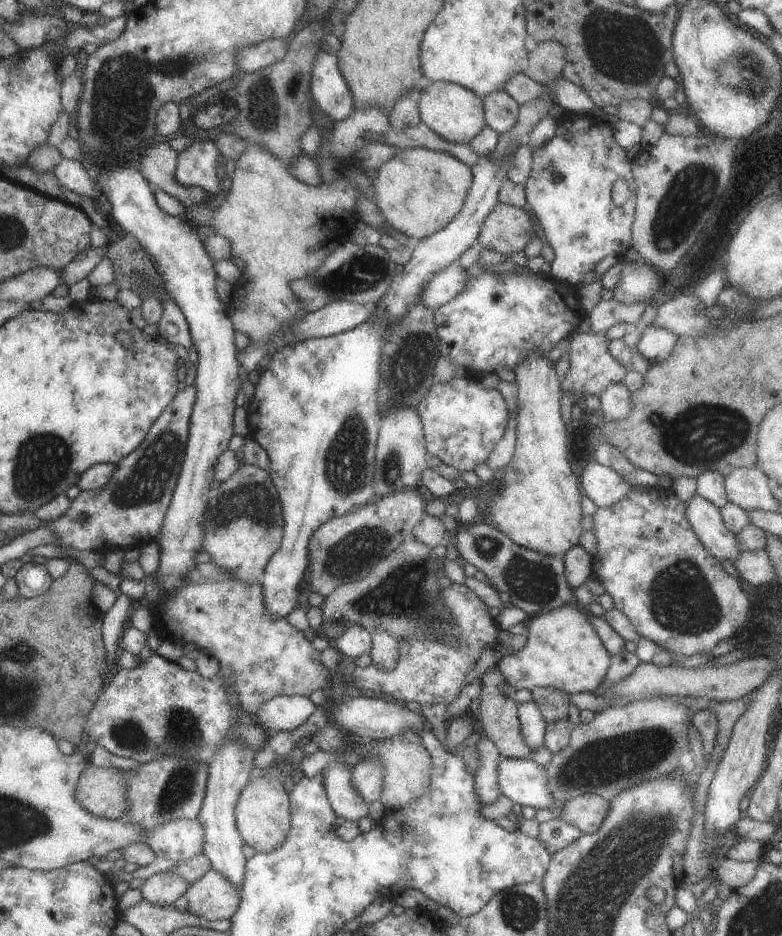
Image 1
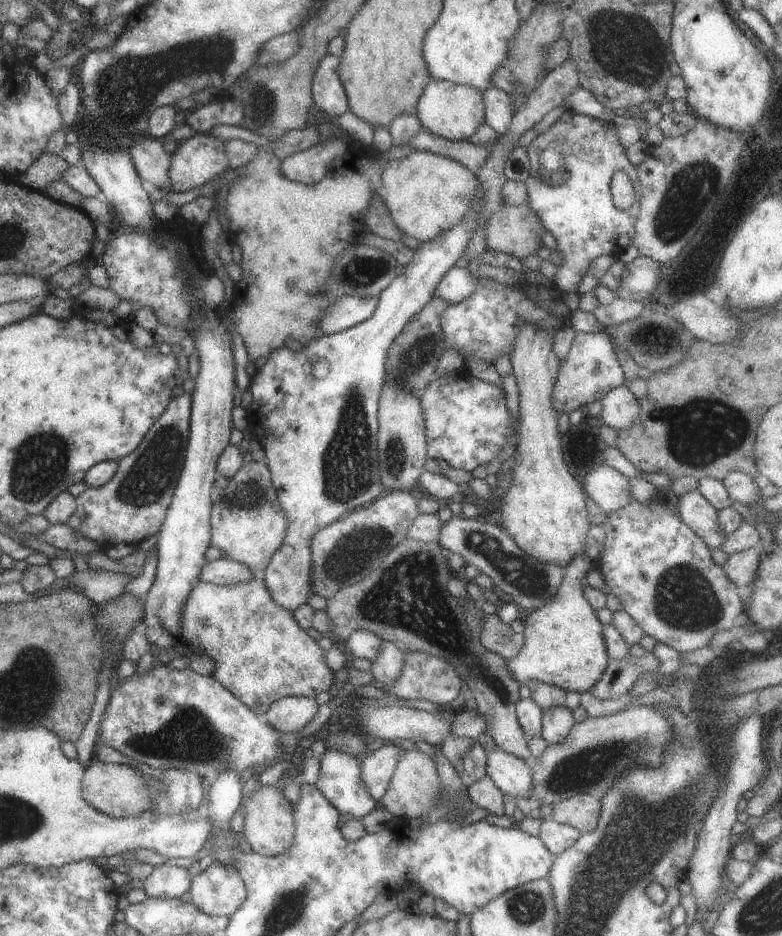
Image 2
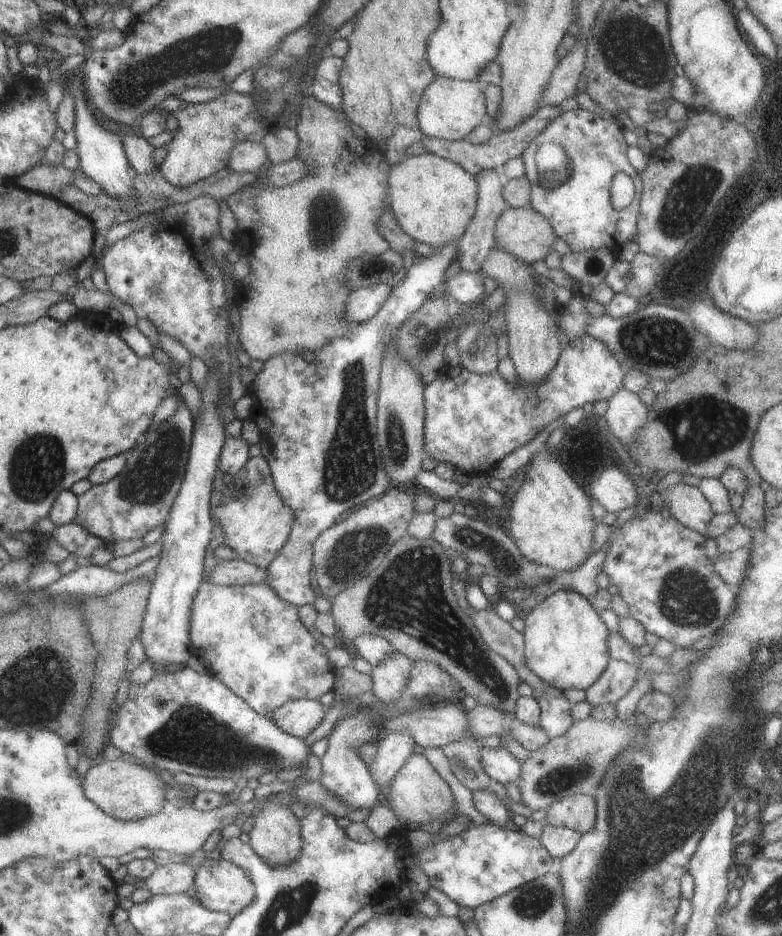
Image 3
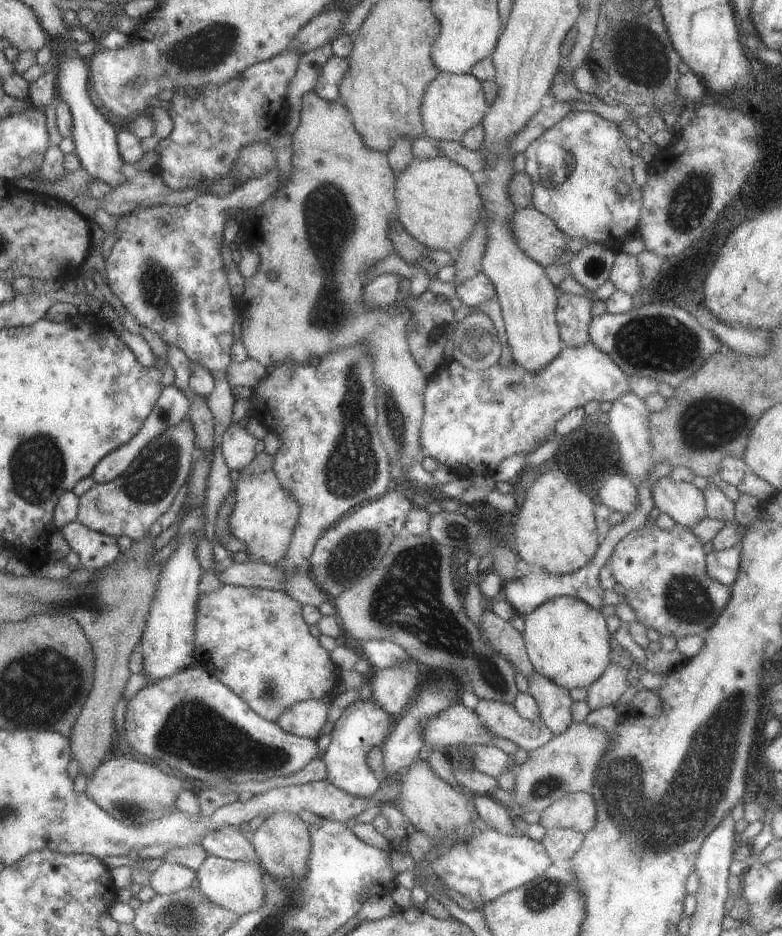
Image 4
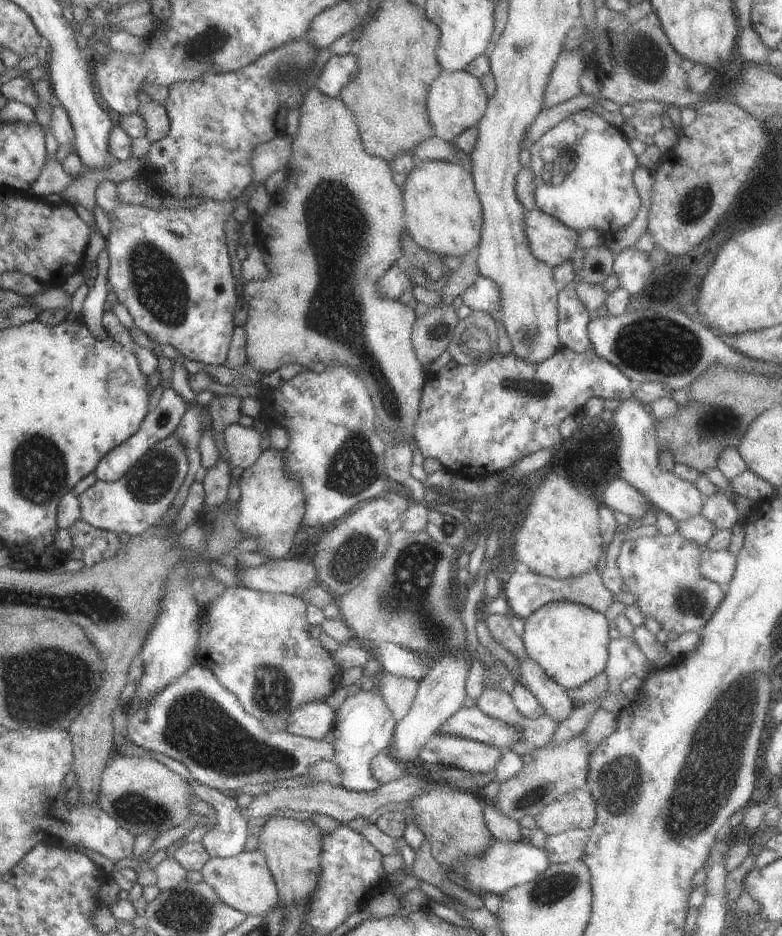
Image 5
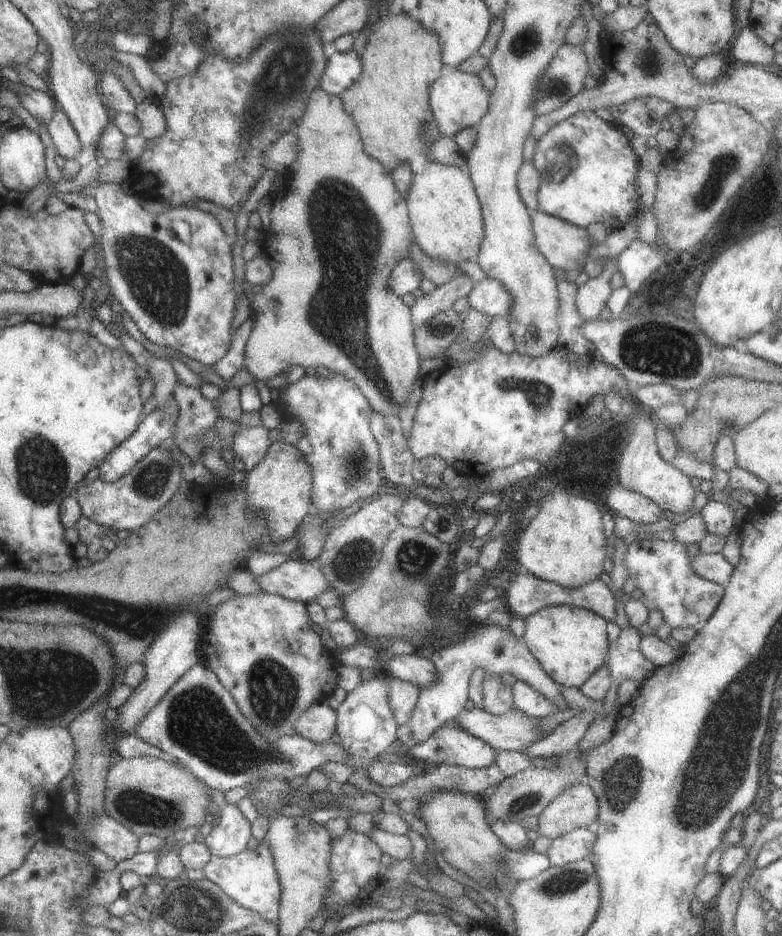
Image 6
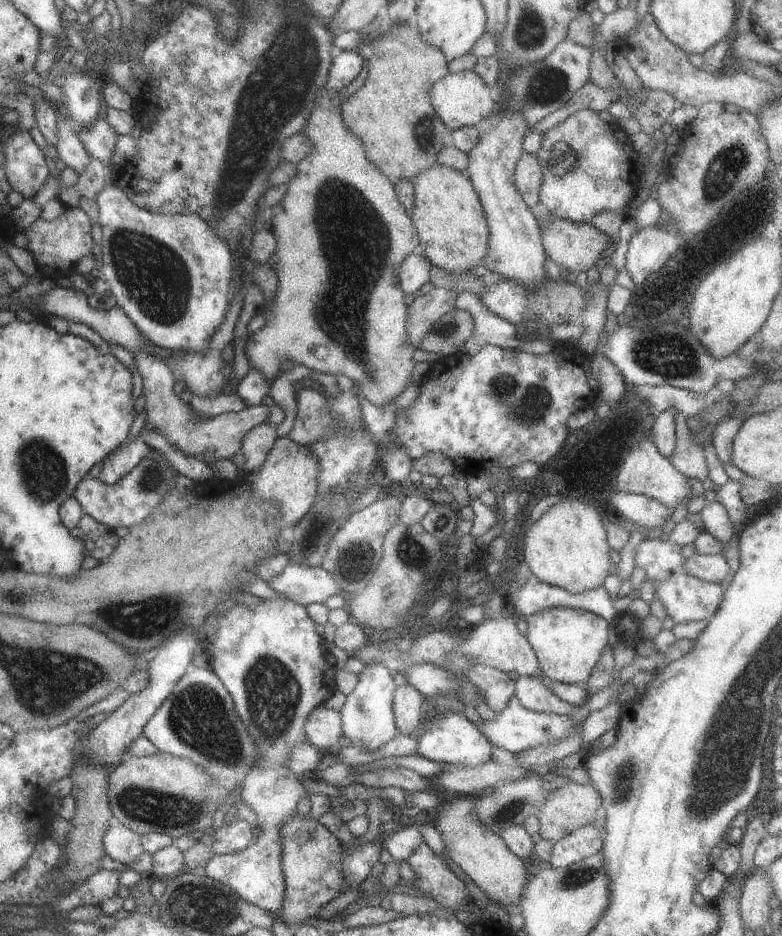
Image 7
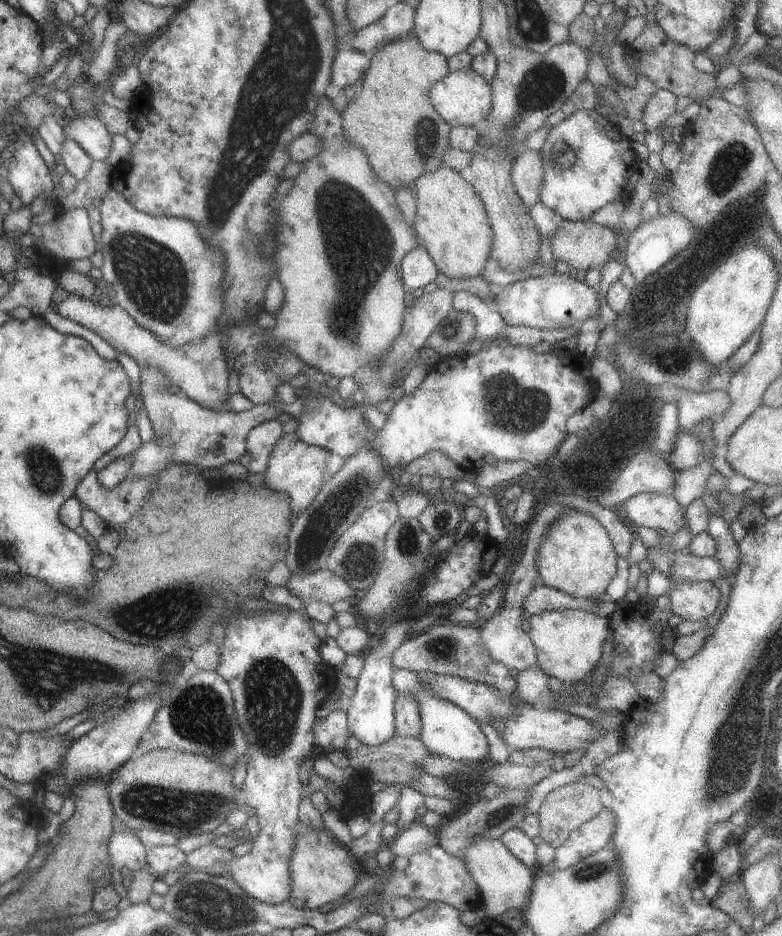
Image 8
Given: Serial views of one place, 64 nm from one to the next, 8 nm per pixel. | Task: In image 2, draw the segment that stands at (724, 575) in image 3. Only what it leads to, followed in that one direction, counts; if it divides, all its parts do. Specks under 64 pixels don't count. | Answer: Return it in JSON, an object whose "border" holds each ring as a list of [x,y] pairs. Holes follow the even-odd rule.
{"border":[[[759,544],[752,549],[730,555],[726,563],[721,567],[724,573],[738,587],[750,587],[756,581],[763,552],[763,547]]]}

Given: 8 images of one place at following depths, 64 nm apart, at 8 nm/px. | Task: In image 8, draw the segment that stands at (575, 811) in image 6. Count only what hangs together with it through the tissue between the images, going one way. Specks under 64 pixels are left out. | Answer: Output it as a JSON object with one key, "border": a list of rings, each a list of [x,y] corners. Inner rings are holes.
{"border":[[[585,781],[571,782],[554,788],[546,794],[540,808],[537,810],[536,816],[540,820],[539,836],[552,848],[560,848],[581,824],[592,820],[602,809],[602,790]]]}

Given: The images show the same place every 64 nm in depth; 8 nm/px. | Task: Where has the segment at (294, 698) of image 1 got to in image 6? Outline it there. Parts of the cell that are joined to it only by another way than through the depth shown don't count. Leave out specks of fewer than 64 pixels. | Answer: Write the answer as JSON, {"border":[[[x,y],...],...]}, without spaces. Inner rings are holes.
{"border":[[[326,701],[313,703],[294,722],[296,735],[316,743],[328,743],[335,733],[337,715]]]}

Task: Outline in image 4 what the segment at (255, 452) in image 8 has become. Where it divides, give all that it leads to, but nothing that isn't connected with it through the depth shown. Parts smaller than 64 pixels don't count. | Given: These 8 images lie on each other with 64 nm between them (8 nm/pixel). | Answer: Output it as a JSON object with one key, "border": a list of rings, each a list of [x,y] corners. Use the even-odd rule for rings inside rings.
{"border":[[[231,424],[218,442],[223,464],[230,471],[240,473],[255,458],[256,443],[257,440],[244,430],[244,426]]]}

